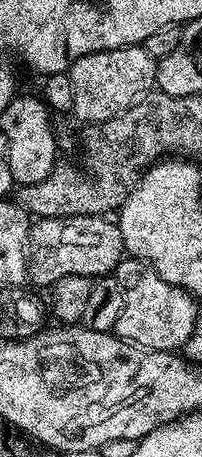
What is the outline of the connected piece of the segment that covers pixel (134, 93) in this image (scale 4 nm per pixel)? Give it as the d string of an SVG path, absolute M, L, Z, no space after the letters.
M141 45L105 49L73 61L69 68L73 115L76 115L83 125L104 123L117 117L155 87L156 70L156 59L149 57L149 53L145 53Z

